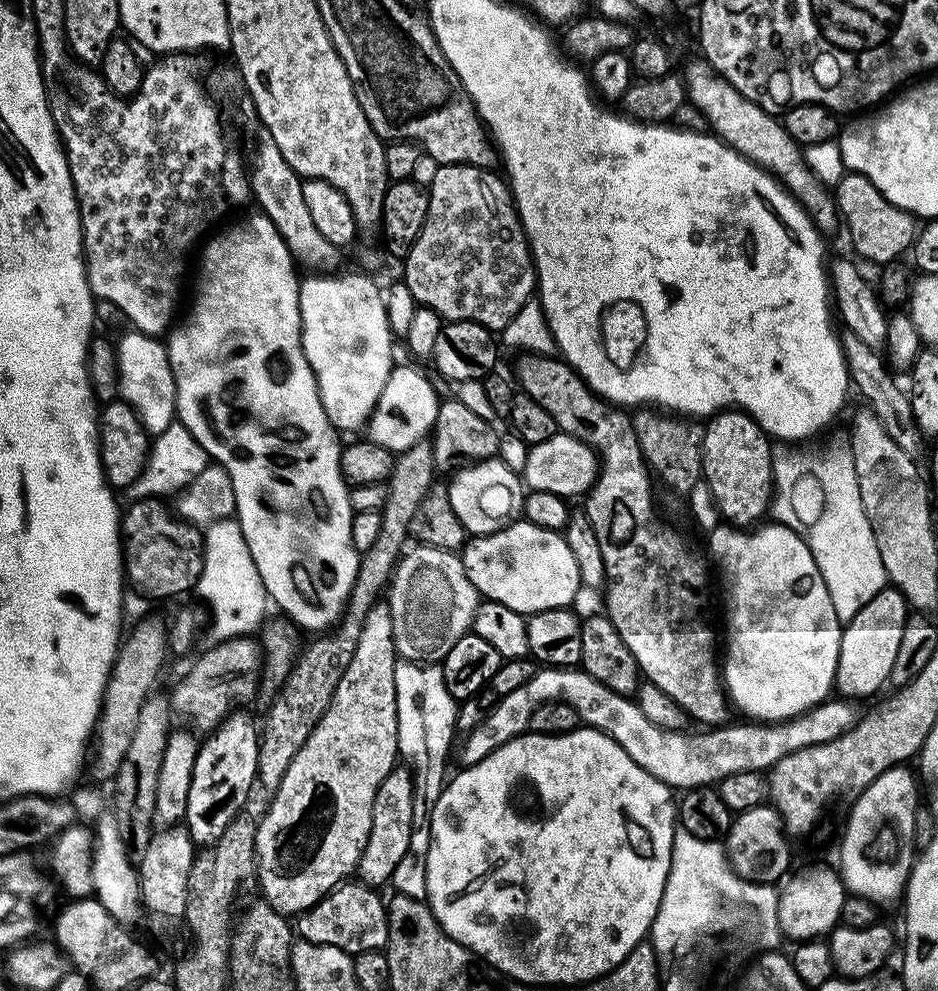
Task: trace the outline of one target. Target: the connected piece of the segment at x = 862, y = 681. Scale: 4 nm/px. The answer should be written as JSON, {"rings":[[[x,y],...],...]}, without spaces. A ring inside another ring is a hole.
{"rings":[[[899,590],[879,592],[870,602],[859,608],[852,619],[843,625],[840,633],[840,653],[836,667],[835,691],[849,701],[872,696],[892,679],[894,657],[902,642],[902,630],[910,615],[910,605]]]}

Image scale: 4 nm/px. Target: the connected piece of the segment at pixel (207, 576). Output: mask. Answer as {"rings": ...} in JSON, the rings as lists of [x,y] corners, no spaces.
{"rings":[[[233,517],[215,520],[205,527],[203,533],[203,570],[200,571],[194,592],[210,608],[210,640],[217,642],[251,635],[251,631],[257,631],[263,623],[262,616],[268,607],[268,599],[239,521]]]}

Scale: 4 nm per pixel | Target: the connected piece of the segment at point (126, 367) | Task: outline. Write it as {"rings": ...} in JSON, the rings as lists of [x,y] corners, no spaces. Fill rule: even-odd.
{"rings":[[[128,330],[115,345],[116,367],[120,369],[119,395],[136,411],[149,433],[159,434],[171,426],[176,416],[176,383],[168,361],[168,349],[157,337]]]}

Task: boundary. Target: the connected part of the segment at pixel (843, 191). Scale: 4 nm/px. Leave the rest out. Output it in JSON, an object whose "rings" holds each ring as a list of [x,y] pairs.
{"rings":[[[849,171],[834,185],[834,199],[839,215],[843,223],[848,223],[848,232],[852,235],[852,244],[856,247],[856,252],[860,256],[865,256],[868,260],[873,260],[876,266],[889,264],[892,260],[899,260],[905,254],[904,251],[913,247],[918,231],[917,217],[911,212],[891,204],[882,193],[874,186],[874,182],[867,180],[863,174]]]}

